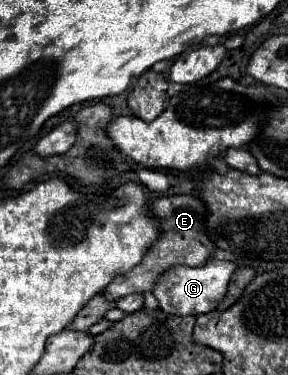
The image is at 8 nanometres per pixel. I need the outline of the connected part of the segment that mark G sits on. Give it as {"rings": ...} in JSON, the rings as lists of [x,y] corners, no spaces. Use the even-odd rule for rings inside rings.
{"rings":[[[209,260],[209,264],[199,268],[175,266],[161,276],[161,280],[153,288],[153,294],[159,300],[163,312],[177,314],[177,316],[207,314],[215,310],[217,304],[227,296],[227,286],[237,268],[239,268],[239,262],[225,262],[225,260]]]}

